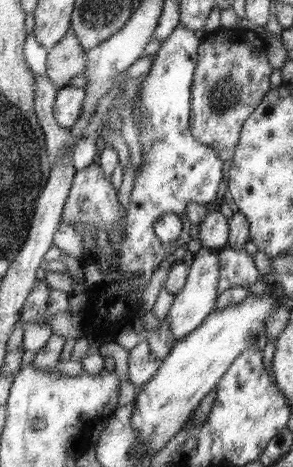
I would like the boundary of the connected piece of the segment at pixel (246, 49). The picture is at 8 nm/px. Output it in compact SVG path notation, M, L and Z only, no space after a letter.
M240 27L220 28L216 35L206 35L199 44L198 59L193 75L190 98L189 128L198 142L212 146L226 169L233 164L240 144L241 129L253 115L270 90L272 66L268 62L267 45L252 31L252 43L244 39Z

